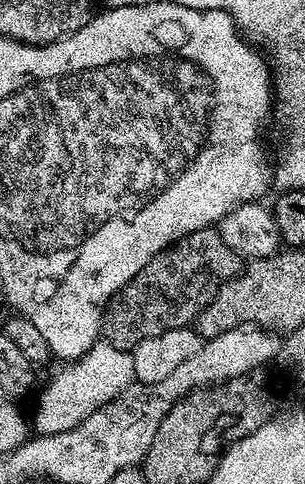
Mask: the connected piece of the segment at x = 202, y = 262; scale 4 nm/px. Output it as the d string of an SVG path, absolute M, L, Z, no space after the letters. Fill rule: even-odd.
M219 229L190 232L165 250L159 250L103 307L103 341L130 352L143 338L195 323L216 299L220 287L241 269L240 255L222 240Z

